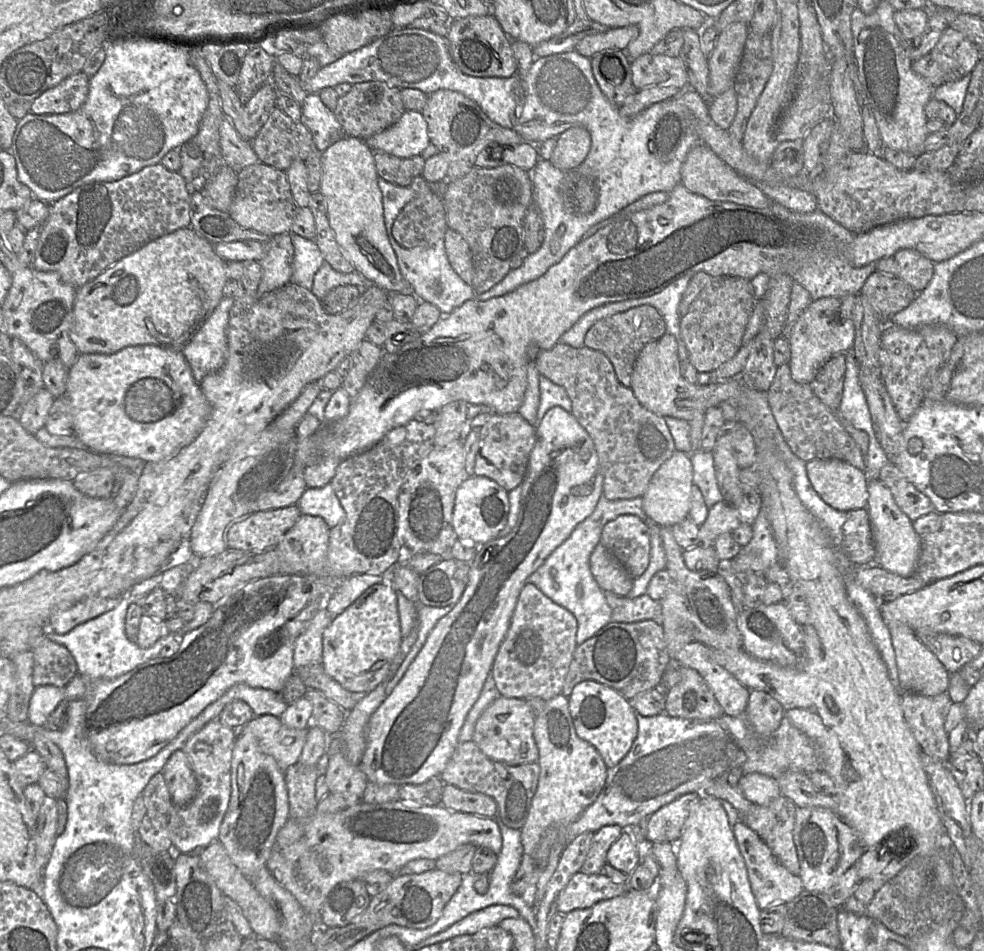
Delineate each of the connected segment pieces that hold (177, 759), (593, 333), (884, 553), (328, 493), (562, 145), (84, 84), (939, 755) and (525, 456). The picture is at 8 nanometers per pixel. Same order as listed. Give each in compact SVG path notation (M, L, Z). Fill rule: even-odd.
M182 750L171 754L162 770L162 775L176 806L185 806L196 796L198 783Z
M642 305L605 317L589 328L585 346L602 352L611 361L617 379L625 387L631 387L631 377L642 349L666 334L666 324L659 311L651 305Z
M879 479L868 481L870 522L876 549L875 564L901 577L915 574L921 551L921 536L914 530L913 521L896 504L890 489Z
M331 484L319 488L307 487L296 505L302 514L322 518L330 529L345 518L345 510Z
M582 126L567 129L557 138L551 163L564 172L579 167L590 151L590 138L588 130Z
M82 71L64 79L34 100L30 112L35 115L66 114L78 110L89 94L88 78Z
M901 692L901 700L905 721L919 743L922 753L947 763L950 745L944 722L953 702L948 692L935 696Z
M493 413L479 429L478 450L474 474L498 483L507 492L522 484L527 472L530 453L536 442L536 428L520 414Z

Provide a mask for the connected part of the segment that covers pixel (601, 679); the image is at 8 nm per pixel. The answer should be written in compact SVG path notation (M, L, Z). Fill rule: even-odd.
M653 620L634 623L611 621L576 647L562 694L568 698L577 684L591 680L612 688L627 700L632 700L639 693L658 687L669 664L670 656L661 624Z

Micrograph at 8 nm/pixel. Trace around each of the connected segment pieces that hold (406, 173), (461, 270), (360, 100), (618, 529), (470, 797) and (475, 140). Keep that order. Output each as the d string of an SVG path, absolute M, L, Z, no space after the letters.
M381 151L374 152L374 164L379 178L400 187L408 187L413 179L421 176L425 161L419 156L399 158Z
M447 229L444 247L448 261L458 276L469 286L474 278L472 254L465 239L452 229Z
M368 81L352 85L348 93L338 97L333 114L346 136L367 139L392 126L405 111L401 89L382 81Z
M620 515L608 522L601 534L605 546L636 579L650 562L650 535L648 524L635 515Z
M449 784L443 785L441 805L455 812L493 818L497 814L496 801L483 793L467 792Z
M436 91L428 95L421 113L427 123L430 143L448 162L446 182L469 173L475 167L477 155L484 148L490 145L516 146L524 141L517 132L493 122L476 102L456 91Z

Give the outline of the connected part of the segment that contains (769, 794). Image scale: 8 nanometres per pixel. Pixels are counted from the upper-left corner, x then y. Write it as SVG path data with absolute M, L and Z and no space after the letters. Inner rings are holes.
M760 773L743 774L738 787L747 800L757 805L767 805L781 796L777 780Z

